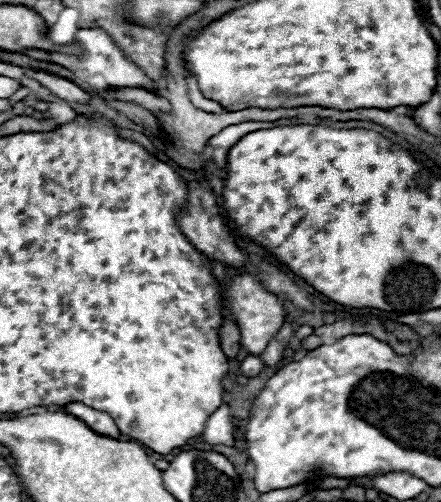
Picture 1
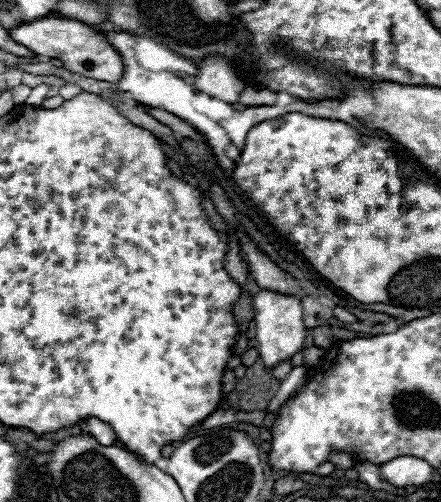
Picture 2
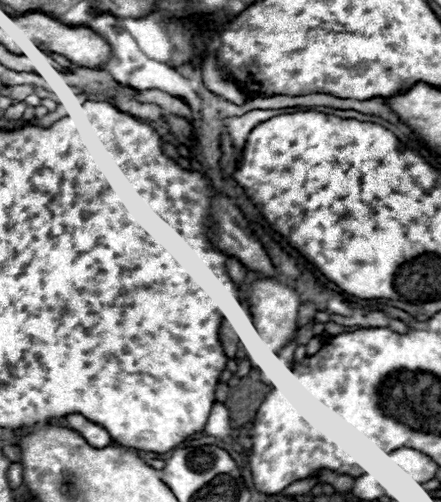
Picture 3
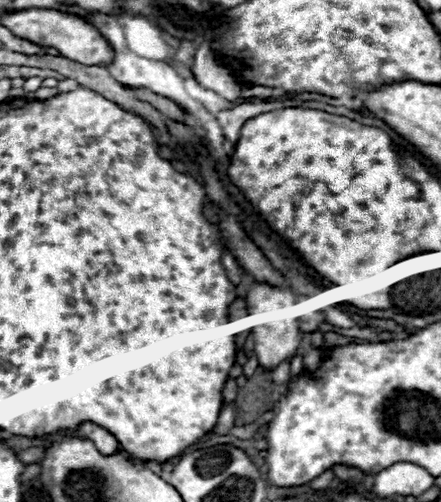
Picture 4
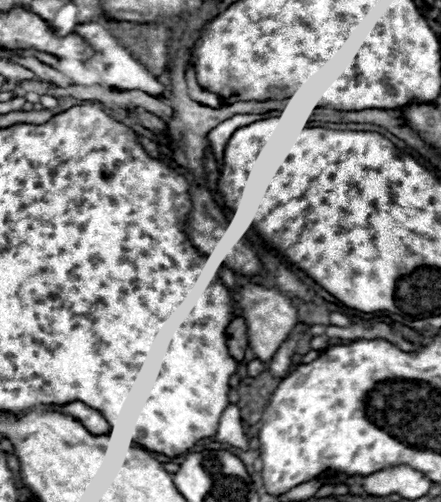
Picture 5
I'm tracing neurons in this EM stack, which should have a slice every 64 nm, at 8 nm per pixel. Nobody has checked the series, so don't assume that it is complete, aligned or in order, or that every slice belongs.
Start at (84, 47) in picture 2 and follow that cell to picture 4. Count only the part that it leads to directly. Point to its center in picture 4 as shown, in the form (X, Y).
(74, 39)

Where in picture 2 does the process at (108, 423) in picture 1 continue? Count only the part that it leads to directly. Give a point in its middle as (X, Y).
(92, 427)

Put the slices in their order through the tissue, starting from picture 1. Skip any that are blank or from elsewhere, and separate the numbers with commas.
1, 5, 3, 4, 2

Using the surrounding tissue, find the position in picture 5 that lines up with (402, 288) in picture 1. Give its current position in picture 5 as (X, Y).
(412, 294)

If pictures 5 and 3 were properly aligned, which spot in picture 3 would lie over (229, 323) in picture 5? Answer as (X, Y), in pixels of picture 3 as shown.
(218, 325)

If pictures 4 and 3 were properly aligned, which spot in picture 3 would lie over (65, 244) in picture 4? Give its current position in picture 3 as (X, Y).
(59, 267)

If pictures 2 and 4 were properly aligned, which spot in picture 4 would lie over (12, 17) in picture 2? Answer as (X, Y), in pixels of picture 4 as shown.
(9, 7)

